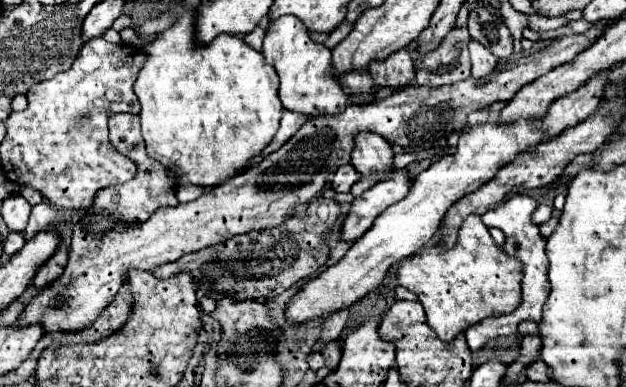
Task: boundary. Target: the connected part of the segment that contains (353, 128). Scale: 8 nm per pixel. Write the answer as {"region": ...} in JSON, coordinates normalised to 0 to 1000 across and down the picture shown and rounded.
{"region":[[[952,62],[939,88],[901,93],[882,103],[863,134],[831,145],[812,160],[812,176],[789,181],[786,207],[738,207],[732,217],[684,227],[652,222],[633,243],[591,269],[556,274],[540,300],[508,300],[492,310],[444,393],[419,408],[415,424],[390,439],[380,455],[364,460],[345,481],[345,501],[326,496],[319,512],[284,527],[281,537],[256,537],[233,568],[233,579],[185,584],[176,558],[137,548],[118,579],[112,667],[102,708],[70,744],[32,811],[26,842],[64,837],[70,863],[80,858],[128,858],[153,827],[188,744],[208,693],[246,698],[259,682],[281,677],[300,651],[316,651],[332,636],[345,636],[380,605],[403,594],[441,589],[457,563],[486,548],[492,527],[527,481],[534,444],[559,419],[565,357],[575,341],[597,341],[617,357],[623,372],[690,382],[703,357],[716,357],[722,341],[744,320],[744,305],[757,284],[780,279],[789,264],[812,264],[821,243],[885,181],[888,171],[911,160],[920,140],[939,124],[962,88],[962,62]]]}

